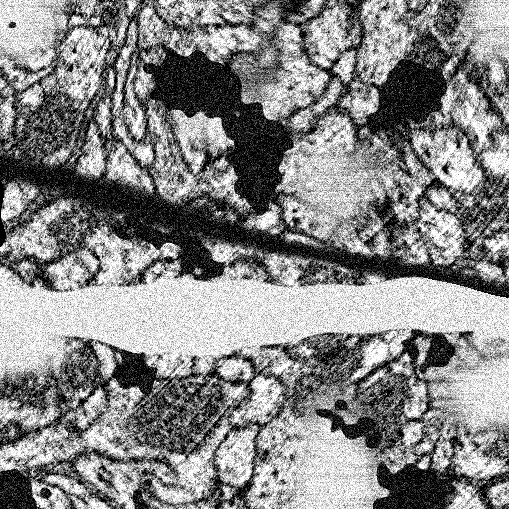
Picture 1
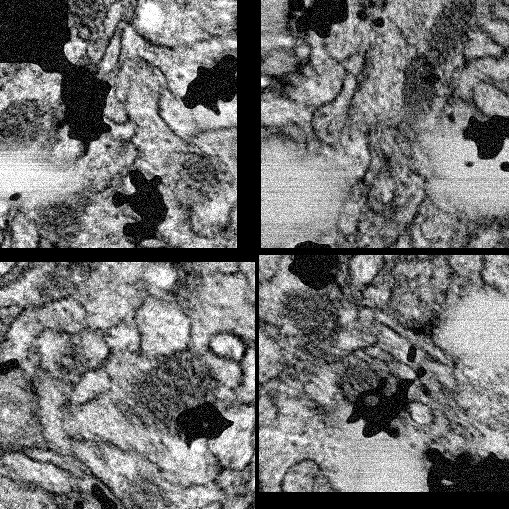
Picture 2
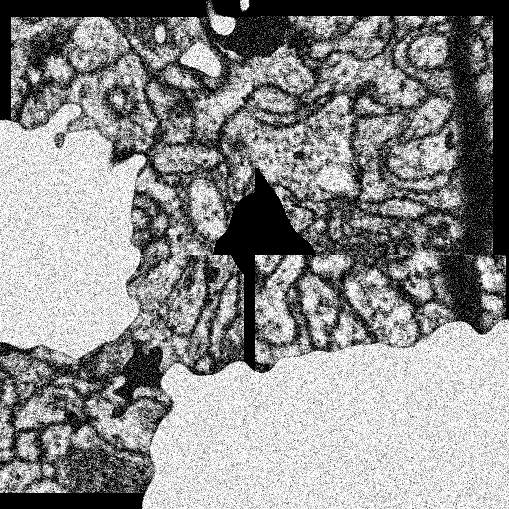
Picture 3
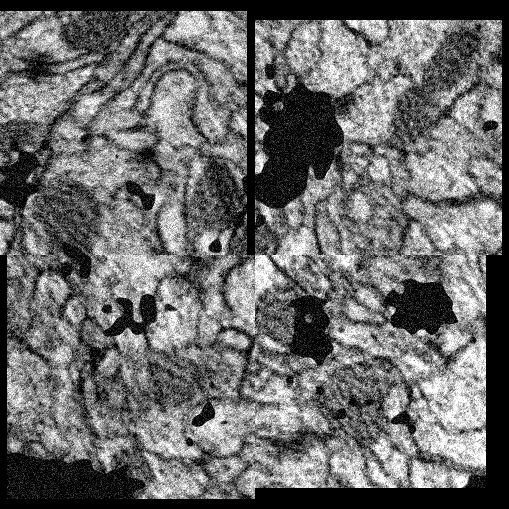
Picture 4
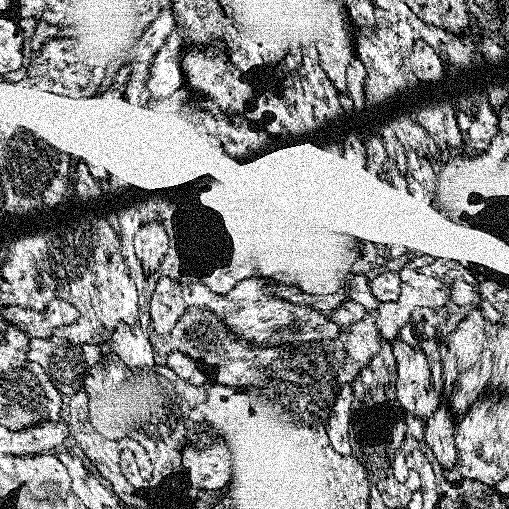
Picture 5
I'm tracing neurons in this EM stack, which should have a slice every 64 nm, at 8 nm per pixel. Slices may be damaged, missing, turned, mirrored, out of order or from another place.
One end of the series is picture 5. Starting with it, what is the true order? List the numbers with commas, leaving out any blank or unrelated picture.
5, 1, 2, 3, 4

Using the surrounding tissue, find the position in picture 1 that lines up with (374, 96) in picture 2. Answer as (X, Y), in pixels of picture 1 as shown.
(365, 93)

